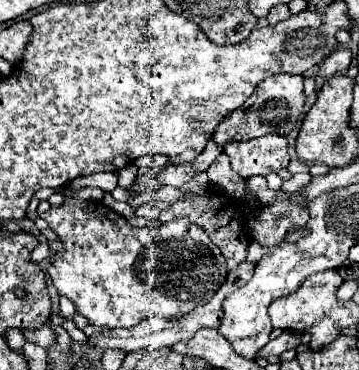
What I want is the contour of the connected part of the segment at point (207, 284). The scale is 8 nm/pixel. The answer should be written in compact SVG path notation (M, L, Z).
M77 196L65 198L61 206L53 206L41 216L49 228L59 236L65 250L53 254L47 262L47 272L59 294L65 294L91 324L107 328L131 328L149 316L187 314L195 306L205 304L221 288L227 278L227 260L221 250L211 242L207 232L187 218L177 218L161 224L159 228L135 228L121 214L113 212L101 202L81 200Z

